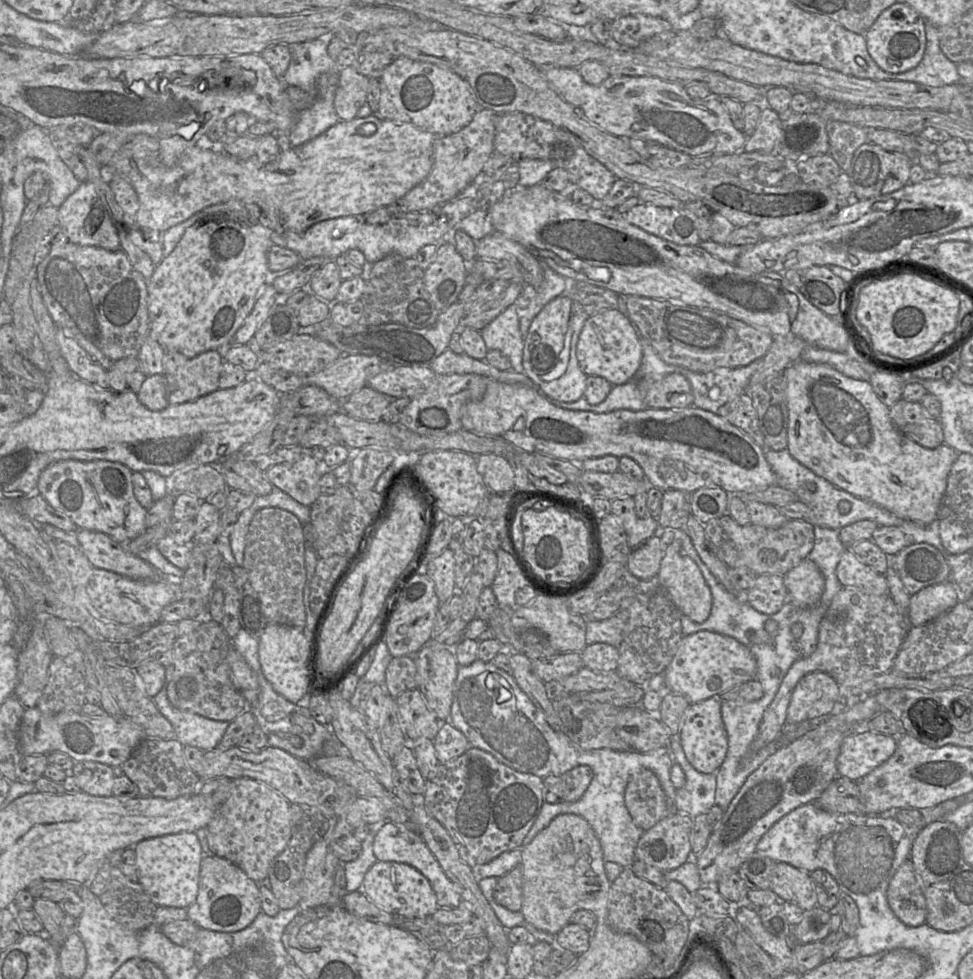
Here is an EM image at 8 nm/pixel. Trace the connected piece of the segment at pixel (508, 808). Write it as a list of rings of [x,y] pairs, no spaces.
[[[470,747],[461,756],[456,759],[439,764],[436,774],[432,779],[426,780],[425,793],[424,793],[424,806],[428,810],[429,814],[435,818],[449,833],[451,839],[455,843],[459,856],[463,862],[468,864],[470,867],[489,863],[500,854],[506,851],[519,849],[522,847],[523,840],[537,818],[541,806],[544,803],[543,800],[543,779],[528,773],[518,772],[502,763],[500,763],[490,753],[481,750],[476,747]]]

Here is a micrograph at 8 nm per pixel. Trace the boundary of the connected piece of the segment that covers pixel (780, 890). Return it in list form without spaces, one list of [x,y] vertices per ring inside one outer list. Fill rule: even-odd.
[[[776,862],[771,890],[780,901],[789,901],[804,911],[818,906],[817,893],[810,874],[785,862]]]

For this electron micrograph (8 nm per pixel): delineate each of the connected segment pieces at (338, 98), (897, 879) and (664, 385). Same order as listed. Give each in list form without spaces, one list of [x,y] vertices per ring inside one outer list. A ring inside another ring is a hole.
[[[353,66],[342,67],[334,97],[334,108],[340,120],[357,117],[359,109],[367,102],[368,78]]]
[[[907,859],[889,882],[887,901],[894,914],[908,926],[926,923],[927,904],[923,882]]]
[[[671,373],[654,382],[647,390],[645,403],[654,409],[683,409],[693,406],[693,391],[688,380]]]

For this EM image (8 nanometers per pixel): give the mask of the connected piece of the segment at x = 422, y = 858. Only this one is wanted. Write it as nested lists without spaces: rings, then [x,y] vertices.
[[[391,821],[380,824],[375,830],[373,853],[380,862],[406,863],[421,872],[429,880],[437,896],[438,907],[456,906],[461,902],[462,897],[459,892],[459,887],[447,877],[422,837],[412,828]]]

